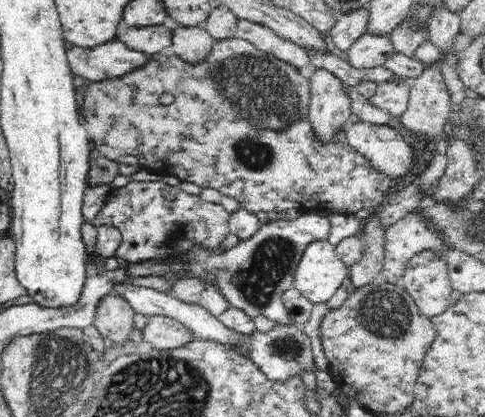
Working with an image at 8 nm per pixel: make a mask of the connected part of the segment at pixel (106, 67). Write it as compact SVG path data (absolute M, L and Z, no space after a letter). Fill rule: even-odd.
M107 39L97 45L72 45L67 50L72 71L87 82L120 78L147 65L153 54L131 49L123 40Z

